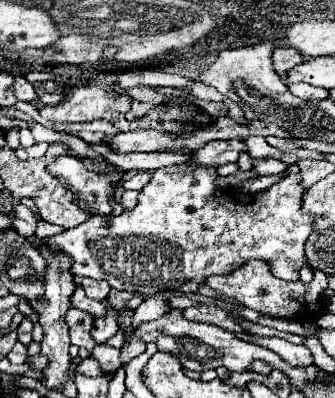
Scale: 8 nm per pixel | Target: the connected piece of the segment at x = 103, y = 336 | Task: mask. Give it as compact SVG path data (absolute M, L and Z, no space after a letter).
M107 309L107 319L95 321L95 327L91 329L91 337L95 339L97 345L107 343L107 339L117 333L117 319L115 317L117 317L117 311L115 309Z

